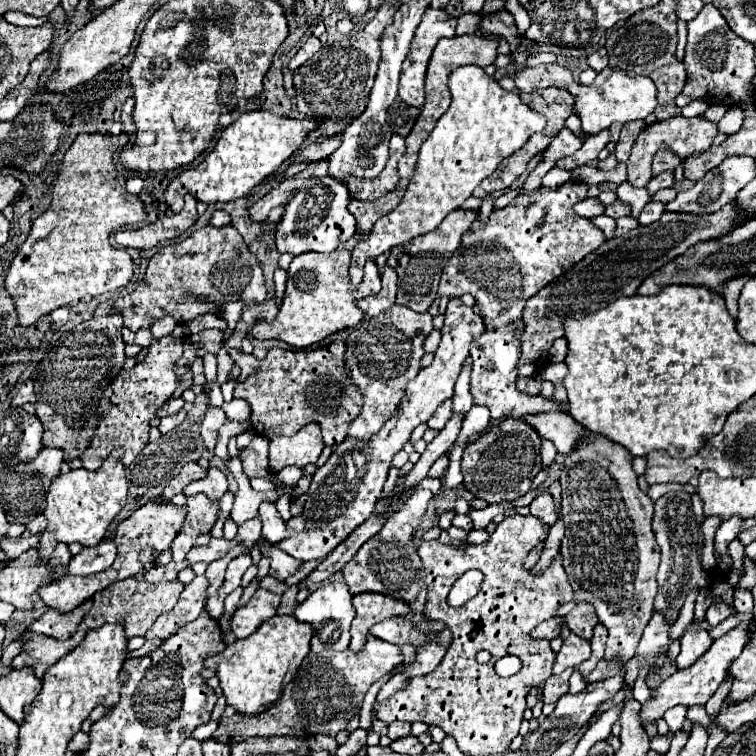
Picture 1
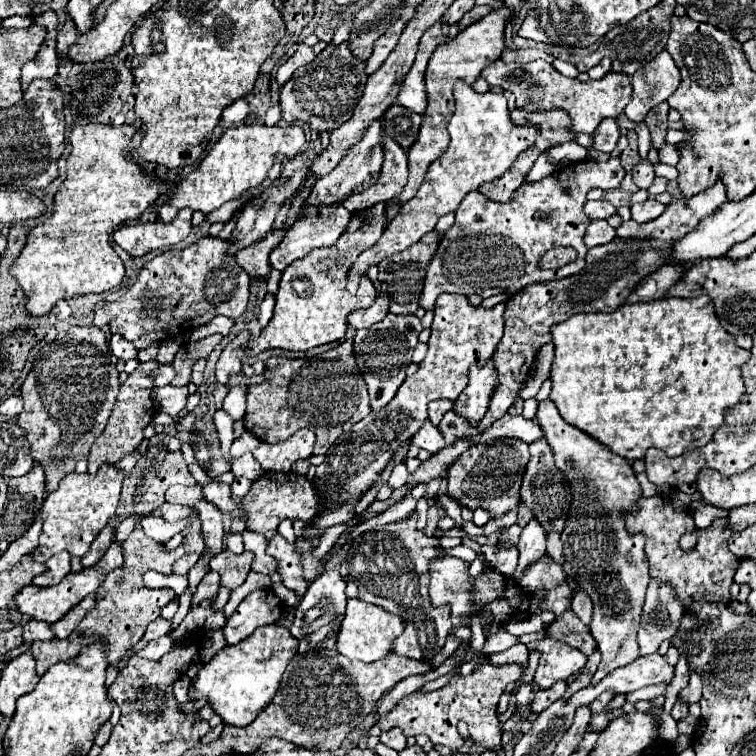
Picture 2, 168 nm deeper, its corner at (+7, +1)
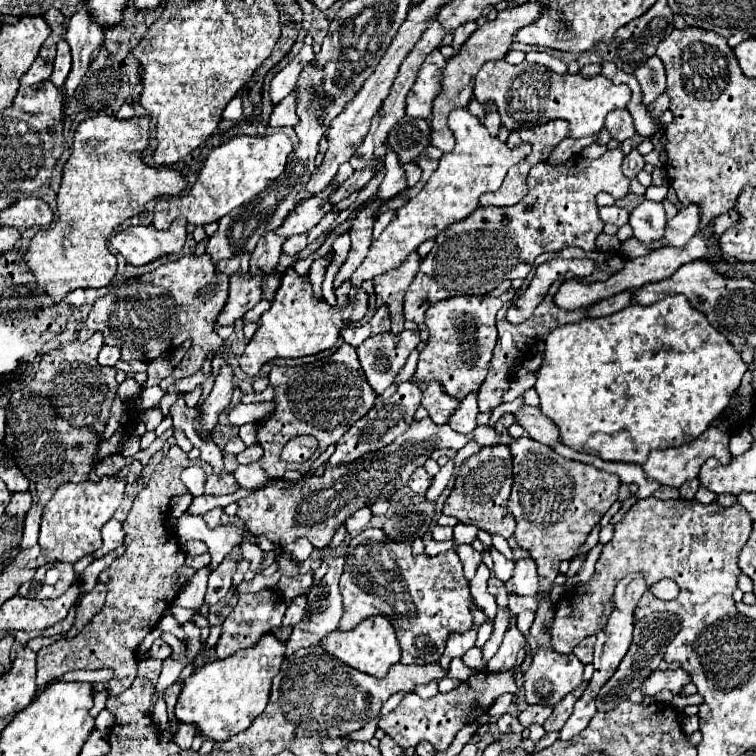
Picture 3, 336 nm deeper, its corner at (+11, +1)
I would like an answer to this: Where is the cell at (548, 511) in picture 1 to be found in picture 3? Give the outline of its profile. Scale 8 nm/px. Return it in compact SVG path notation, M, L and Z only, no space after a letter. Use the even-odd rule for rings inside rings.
M519 559L515 561L513 577L505 583L509 593L517 595L535 595L537 593L537 571L533 559Z

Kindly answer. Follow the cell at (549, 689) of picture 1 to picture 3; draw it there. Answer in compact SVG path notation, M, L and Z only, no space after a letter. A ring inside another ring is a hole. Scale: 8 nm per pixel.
M527 705L527 709L521 711L521 715L519 715L517 719L519 719L525 727L531 725L531 723L543 725L545 719L547 719L551 713L553 713L553 707L549 707L549 705Z

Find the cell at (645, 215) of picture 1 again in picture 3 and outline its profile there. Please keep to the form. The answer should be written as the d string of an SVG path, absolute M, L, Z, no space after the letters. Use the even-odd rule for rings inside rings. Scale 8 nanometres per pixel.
M643 201L629 215L629 225L633 227L633 235L643 243L659 239L663 235L665 221L667 217L663 205L657 201Z

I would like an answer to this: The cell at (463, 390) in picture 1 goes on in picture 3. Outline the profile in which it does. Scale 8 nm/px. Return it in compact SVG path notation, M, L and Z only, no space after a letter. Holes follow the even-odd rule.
M425 417L425 433L417 431L421 423L415 421L413 435L403 433L397 437L391 445L385 449L379 449L375 453L369 453L345 467L327 467L323 475L311 475L297 483L285 481L285 479L271 479L267 485L255 489L249 497L239 499L239 511L237 515L247 523L249 531L253 535L267 537L275 547L285 547L287 543L293 543L299 537L309 539L315 547L323 549L329 545L333 533L345 519L355 513L359 507L373 505L379 497L387 493L395 493L403 485L407 485L407 479L411 473L407 469L415 469L417 465L423 465L423 451L427 449L461 449L469 441L477 441L481 447L485 445L497 445L497 443L513 443L513 437L505 429L503 433L497 433L493 427L475 427L471 433L457 433L447 423L435 425L429 417ZM425 435L425 437L423 437ZM415 443L415 449L405 449L405 445ZM401 445L401 447L399 447ZM395 467L395 469L393 469Z

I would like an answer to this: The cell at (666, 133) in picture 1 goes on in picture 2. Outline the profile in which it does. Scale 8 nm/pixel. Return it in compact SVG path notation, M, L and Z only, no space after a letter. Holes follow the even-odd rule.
M641 159L639 165L633 167L633 181L639 189L649 189L649 185L653 183L655 179L655 173L653 173L653 165L647 161L647 159Z

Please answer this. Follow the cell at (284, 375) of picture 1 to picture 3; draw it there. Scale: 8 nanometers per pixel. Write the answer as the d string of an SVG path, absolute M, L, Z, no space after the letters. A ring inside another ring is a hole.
M343 343L337 349L337 361L321 363L321 365L299 365L299 367L285 367L285 365L275 365L269 373L269 385L275 389L275 399L273 399L273 413L267 415L265 419L257 421L257 439L263 447L263 457L261 457L261 469L271 477L283 477L283 473L289 469L285 461L281 461L279 453L281 447L289 437L295 435L315 435L319 441L317 453L309 459L313 459L323 453L329 445L337 443L343 433L357 421L361 419L375 403L373 389L369 387L365 373L361 371L357 353L351 345Z

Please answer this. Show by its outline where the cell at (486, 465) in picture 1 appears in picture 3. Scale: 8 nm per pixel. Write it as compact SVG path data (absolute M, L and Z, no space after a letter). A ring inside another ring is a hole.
M509 445L483 447L469 459L465 459L457 471L455 485L443 505L445 515L453 515L463 523L471 523L489 533L499 533L509 539L515 531L513 513L507 507L507 499L513 485L513 455Z

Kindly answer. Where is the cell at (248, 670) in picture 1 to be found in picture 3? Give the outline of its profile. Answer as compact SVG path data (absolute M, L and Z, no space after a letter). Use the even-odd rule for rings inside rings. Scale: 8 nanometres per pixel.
M265 633L255 647L241 649L227 659L215 659L197 669L183 681L175 717L181 723L195 723L197 731L213 741L229 739L245 731L257 715L265 711L271 691L271 679L281 669L285 657L285 643L273 633Z

